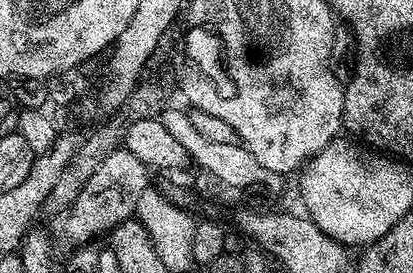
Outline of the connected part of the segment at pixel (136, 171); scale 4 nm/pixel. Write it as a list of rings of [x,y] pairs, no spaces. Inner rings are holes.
[[[124,147],[112,151],[104,163],[93,172],[92,177],[85,183],[83,189],[76,196],[74,205],[65,214],[66,222],[62,225],[62,233],[74,244],[81,247],[95,239],[101,238],[123,221],[131,220],[135,216],[134,208],[144,195],[144,191],[151,188],[151,170],[136,155],[132,155]]]

